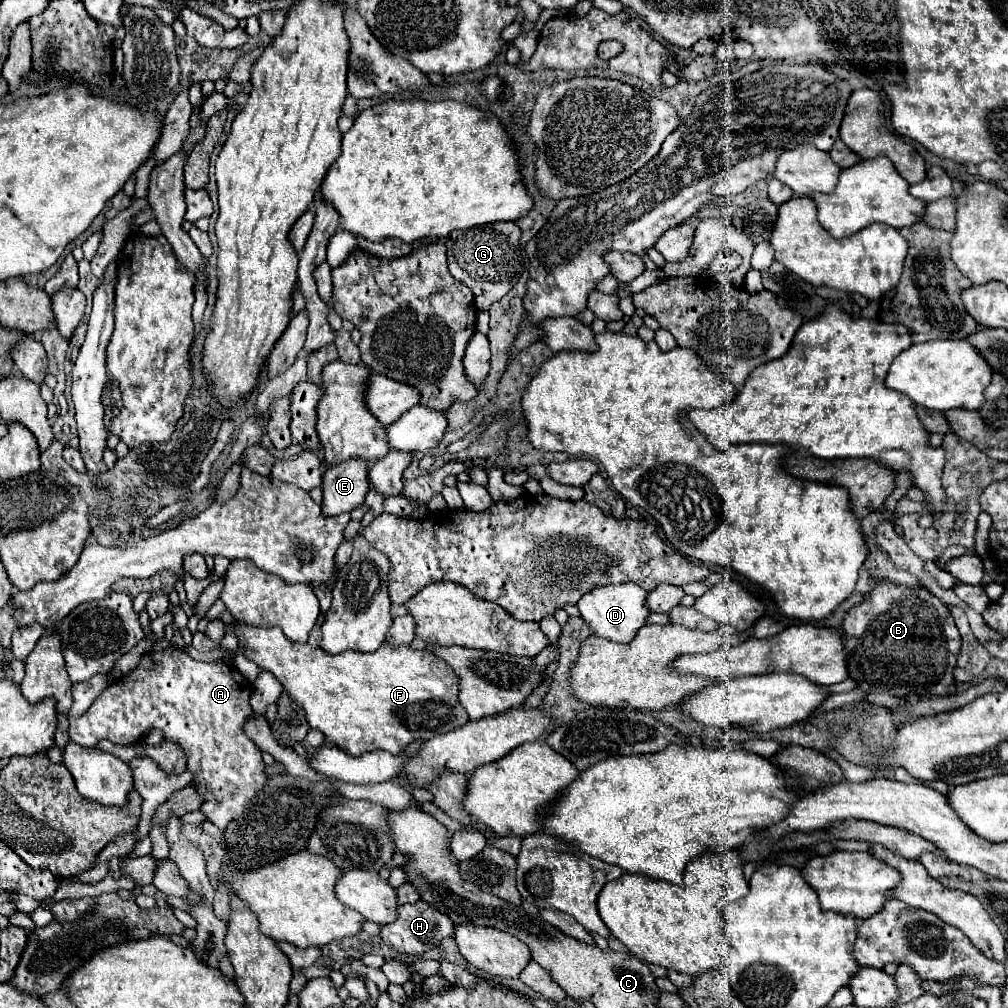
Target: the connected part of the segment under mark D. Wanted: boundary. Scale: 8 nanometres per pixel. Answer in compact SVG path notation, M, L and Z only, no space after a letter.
M631 582L599 586L581 598L577 608L581 612L581 618L587 620L587 624L591 624L591 630L595 636L601 636L613 642L623 642L623 644L635 638L635 634L639 632L641 626L647 624L647 618L651 614L647 608L647 592L641 586Z

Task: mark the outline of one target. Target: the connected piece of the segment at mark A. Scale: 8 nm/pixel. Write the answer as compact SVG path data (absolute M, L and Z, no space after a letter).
M169 646L165 648L165 652L157 652L157 658L155 658L155 652L143 656L141 664L133 672L109 684L97 696L93 706L83 714L83 718L81 716L69 718L69 724L71 724L69 736L71 736L71 742L81 746L95 746L103 738L121 746L131 746L145 732L159 728L165 738L171 738L181 748L185 748L187 764L189 764L189 770L193 772L193 784L205 798L201 812L207 814L209 822L213 822L217 828L223 830L231 820L243 814L243 808L259 794L259 790L263 790L263 784L267 782L263 774L265 762L261 758L261 750L243 734L243 724L253 714L249 696L251 696L251 684L231 664L197 662L185 650Z

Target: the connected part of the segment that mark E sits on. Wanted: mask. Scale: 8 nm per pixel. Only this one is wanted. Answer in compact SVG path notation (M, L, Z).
M351 458L329 466L323 474L323 516L335 516L361 506L369 486L367 460Z

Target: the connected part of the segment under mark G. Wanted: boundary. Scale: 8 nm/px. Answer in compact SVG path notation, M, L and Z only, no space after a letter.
M495 222L487 226L475 226L469 230L455 230L447 236L447 258L449 272L469 286L475 294L479 310L489 310L493 302L501 300L523 272L523 258L519 248L521 230L515 222Z

